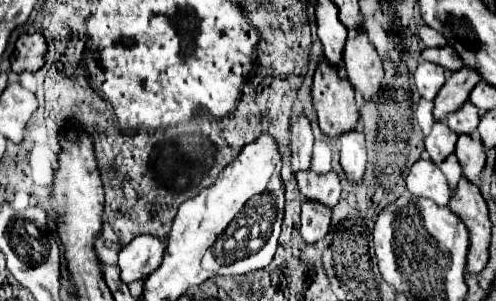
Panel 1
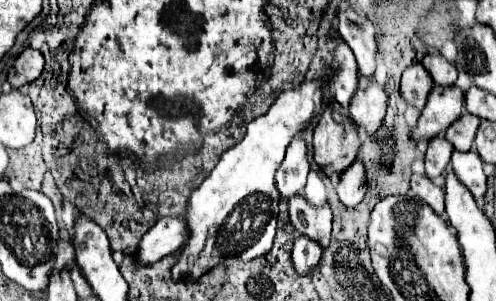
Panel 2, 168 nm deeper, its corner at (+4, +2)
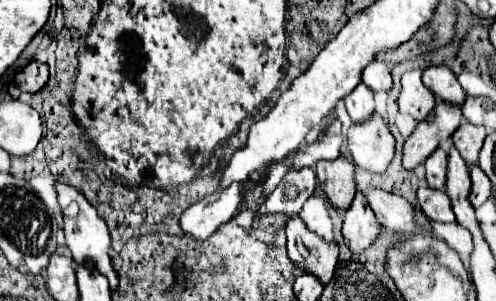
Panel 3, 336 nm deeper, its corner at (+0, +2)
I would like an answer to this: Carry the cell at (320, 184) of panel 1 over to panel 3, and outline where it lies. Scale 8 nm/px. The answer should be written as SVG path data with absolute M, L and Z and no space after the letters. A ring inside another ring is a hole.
M298 214L288 218L286 236L288 236L288 258L304 272L320 276L320 282L326 284L336 270L338 242L336 240L328 242L326 238L314 234Z

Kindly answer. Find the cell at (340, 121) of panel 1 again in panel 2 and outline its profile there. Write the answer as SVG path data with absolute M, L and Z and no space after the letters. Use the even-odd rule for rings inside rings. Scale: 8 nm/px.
M330 104L314 128L314 162L328 176L340 176L358 156L360 140L350 118L338 114L338 104Z

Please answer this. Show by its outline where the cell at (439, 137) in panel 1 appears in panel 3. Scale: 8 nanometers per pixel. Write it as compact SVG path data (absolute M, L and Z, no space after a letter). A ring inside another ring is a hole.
M436 148L436 152L432 152L432 156L426 160L426 182L430 188L444 190L446 164L448 164L448 152L444 148Z

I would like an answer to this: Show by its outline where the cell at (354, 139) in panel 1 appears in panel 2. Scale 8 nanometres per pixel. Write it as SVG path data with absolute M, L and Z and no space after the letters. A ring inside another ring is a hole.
M356 160L342 176L340 176L340 182L336 186L336 192L338 192L338 198L340 202L344 204L344 208L356 208L364 194L366 194L366 172L364 172L364 166L360 164L360 160Z

